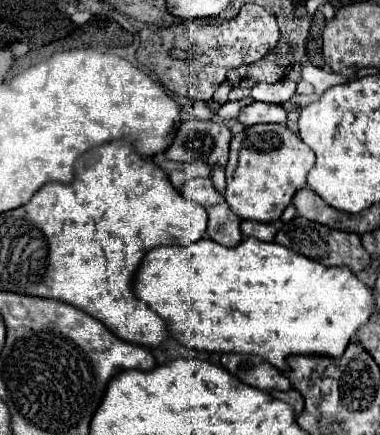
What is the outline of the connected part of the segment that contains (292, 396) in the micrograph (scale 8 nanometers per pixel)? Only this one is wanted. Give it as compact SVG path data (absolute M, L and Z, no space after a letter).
M275 390L275 392L271 392L271 396L279 398L279 400L285 400L287 404L291 404L293 410L295 410L295 414L299 414L303 410L303 398L301 398L301 394L297 390L289 390L289 392L277 392Z

